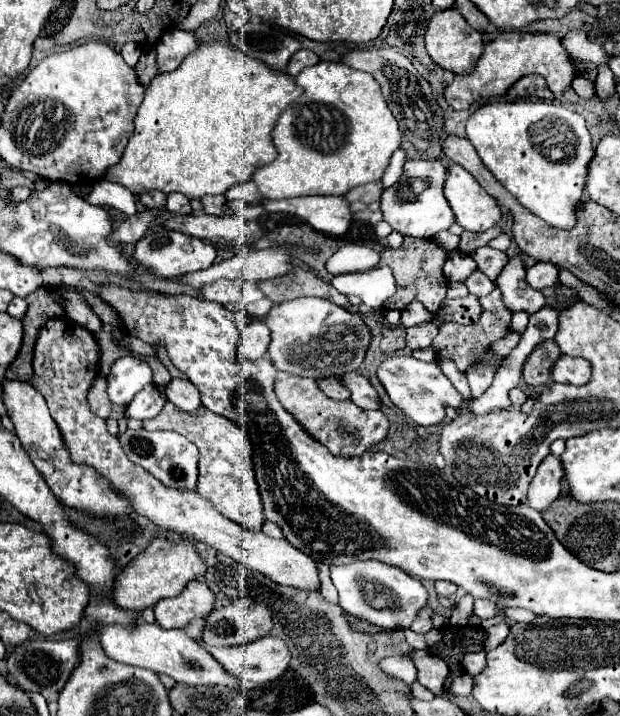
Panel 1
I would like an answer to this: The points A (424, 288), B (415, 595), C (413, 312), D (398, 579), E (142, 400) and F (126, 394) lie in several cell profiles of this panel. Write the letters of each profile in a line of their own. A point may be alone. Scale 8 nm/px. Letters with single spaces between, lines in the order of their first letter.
A
B D
C
E
F

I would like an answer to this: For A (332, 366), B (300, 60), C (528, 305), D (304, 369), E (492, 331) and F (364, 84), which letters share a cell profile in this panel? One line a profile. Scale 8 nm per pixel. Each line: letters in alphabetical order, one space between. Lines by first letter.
A D
B
C
E
F

